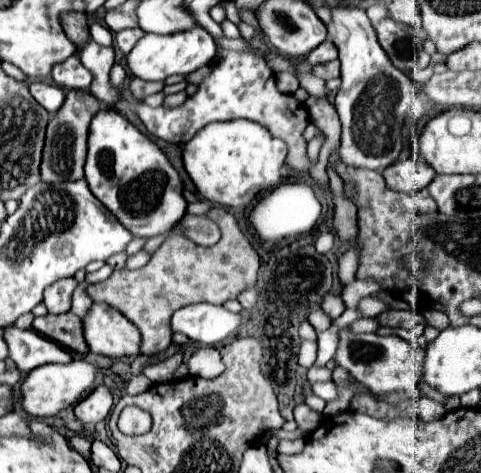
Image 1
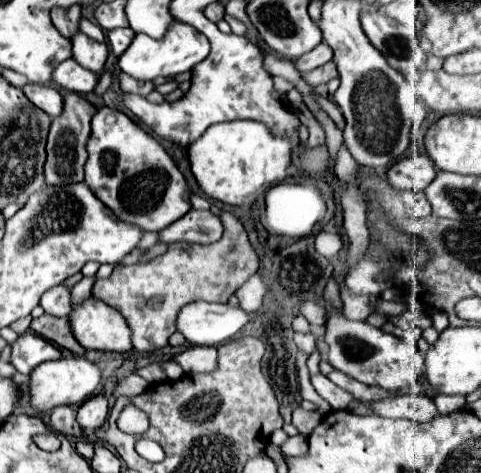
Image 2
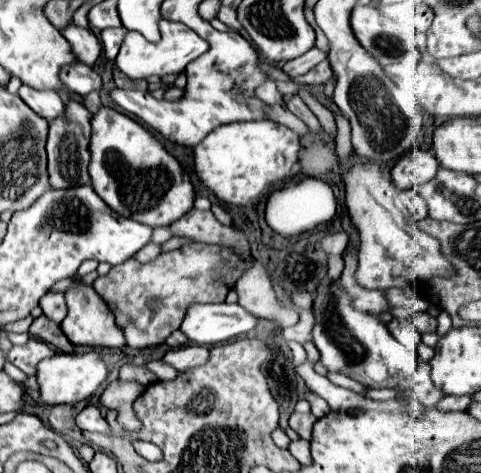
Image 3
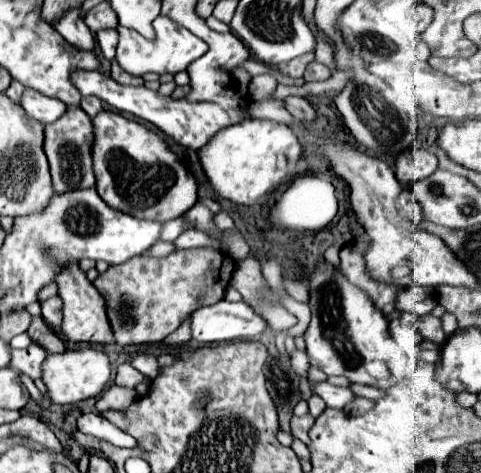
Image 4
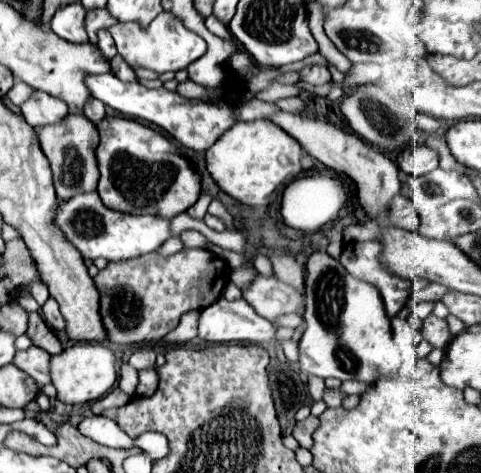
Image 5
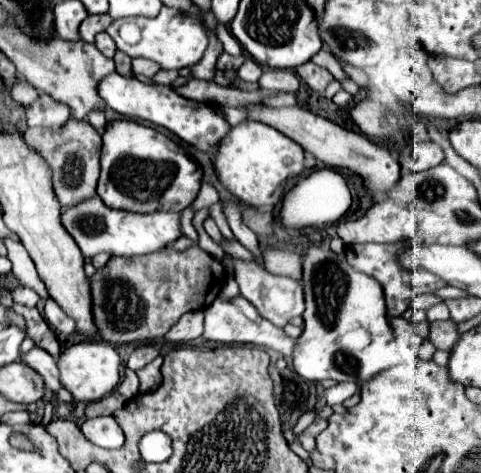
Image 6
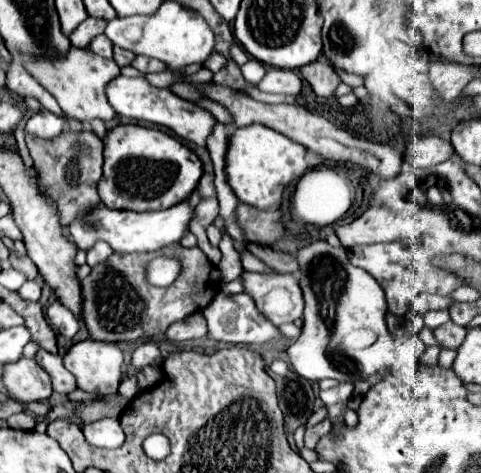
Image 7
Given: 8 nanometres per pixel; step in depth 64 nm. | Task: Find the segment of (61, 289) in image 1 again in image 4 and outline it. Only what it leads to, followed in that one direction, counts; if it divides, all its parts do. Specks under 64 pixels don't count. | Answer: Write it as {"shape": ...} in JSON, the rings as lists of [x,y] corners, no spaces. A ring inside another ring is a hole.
{"shape":[[[52,296],[48,298],[46,302],[42,302],[42,318],[58,332],[60,326],[62,326],[62,312],[60,312],[62,304],[60,304],[60,298],[58,296]]]}

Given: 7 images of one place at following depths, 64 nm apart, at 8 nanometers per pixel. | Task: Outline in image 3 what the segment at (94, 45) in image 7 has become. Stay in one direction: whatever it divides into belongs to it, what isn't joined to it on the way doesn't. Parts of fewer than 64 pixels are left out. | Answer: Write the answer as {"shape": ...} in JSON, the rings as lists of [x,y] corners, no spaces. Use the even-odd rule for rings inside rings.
{"shape":[[[106,28],[106,30],[100,32],[104,56],[108,60],[116,58],[116,54],[120,50],[120,44],[122,44],[122,38],[124,38],[124,32],[126,32],[126,28]]]}

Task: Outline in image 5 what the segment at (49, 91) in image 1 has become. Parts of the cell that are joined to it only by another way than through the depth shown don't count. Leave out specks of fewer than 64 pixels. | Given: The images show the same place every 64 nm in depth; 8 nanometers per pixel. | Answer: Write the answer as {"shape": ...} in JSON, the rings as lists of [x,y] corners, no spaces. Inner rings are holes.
{"shape":[[[34,92],[34,96],[26,100],[20,108],[24,120],[34,128],[46,124],[58,124],[68,116],[68,106],[62,100],[56,100],[44,92]]]}

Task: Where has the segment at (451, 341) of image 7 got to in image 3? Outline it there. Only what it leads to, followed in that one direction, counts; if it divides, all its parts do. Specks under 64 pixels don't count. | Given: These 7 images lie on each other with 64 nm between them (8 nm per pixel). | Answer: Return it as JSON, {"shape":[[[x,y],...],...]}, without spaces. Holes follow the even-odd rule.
{"shape":[[[418,312],[418,314],[412,314],[412,324],[420,334],[428,334],[428,332],[436,332],[438,320],[428,312]]]}

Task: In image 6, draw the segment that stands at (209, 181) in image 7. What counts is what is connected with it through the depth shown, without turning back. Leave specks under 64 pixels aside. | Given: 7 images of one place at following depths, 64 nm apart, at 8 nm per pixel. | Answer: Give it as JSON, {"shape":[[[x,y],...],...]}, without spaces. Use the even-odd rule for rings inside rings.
{"shape":[[[202,182],[202,188],[200,188],[200,192],[198,192],[196,200],[194,200],[194,210],[200,210],[200,208],[204,208],[208,204],[216,204],[218,200],[220,200],[218,190],[212,184]]]}

